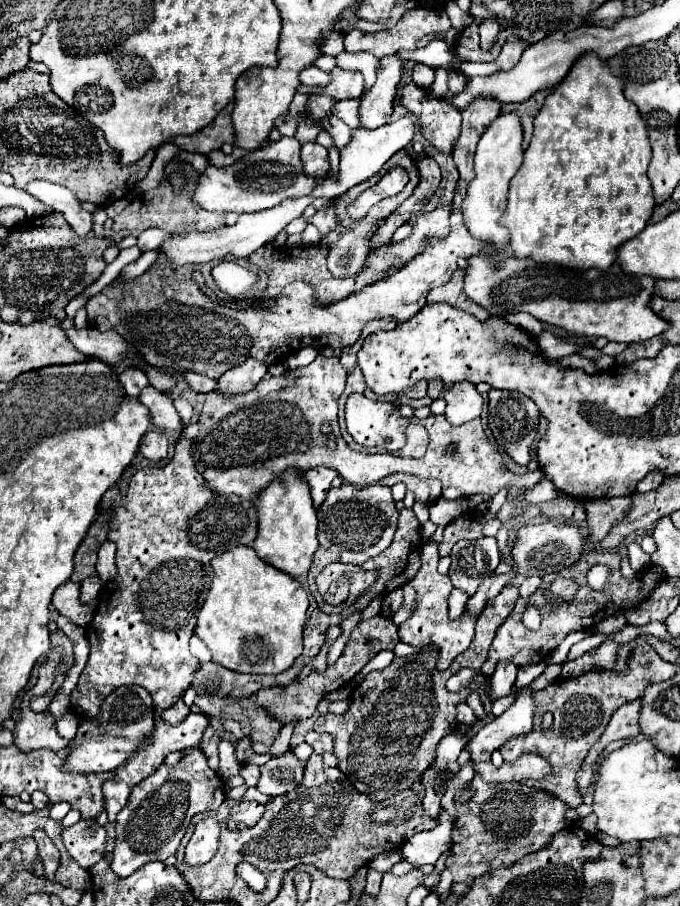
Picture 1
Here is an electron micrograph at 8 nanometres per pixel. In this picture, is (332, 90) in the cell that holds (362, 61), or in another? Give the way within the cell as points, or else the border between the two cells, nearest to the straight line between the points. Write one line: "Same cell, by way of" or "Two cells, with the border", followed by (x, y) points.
Two cells, with the border (337, 67), (340, 67), (342, 68), (342, 70), (347, 71), (360, 71), (363, 75), (365, 91)

